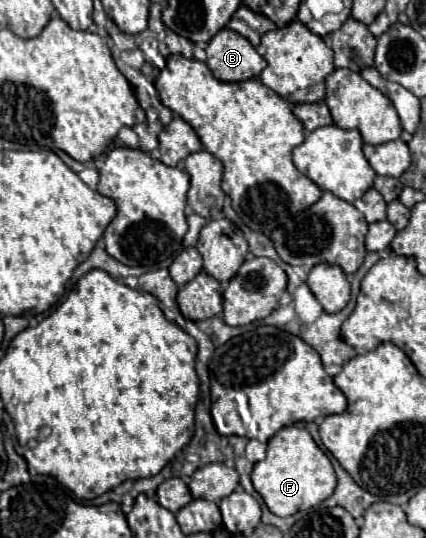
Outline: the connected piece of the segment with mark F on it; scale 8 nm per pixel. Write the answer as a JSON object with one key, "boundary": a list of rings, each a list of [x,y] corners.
{"boundary":[[[287,426],[269,440],[267,458],[253,466],[251,480],[275,516],[291,516],[297,510],[309,510],[311,506],[317,506],[333,494],[337,484],[329,458],[301,426]]]}

